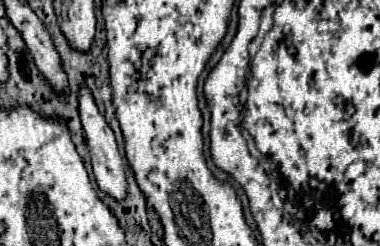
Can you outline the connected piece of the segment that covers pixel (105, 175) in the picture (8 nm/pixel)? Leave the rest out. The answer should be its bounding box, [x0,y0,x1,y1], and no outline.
[80,89,126,201]

